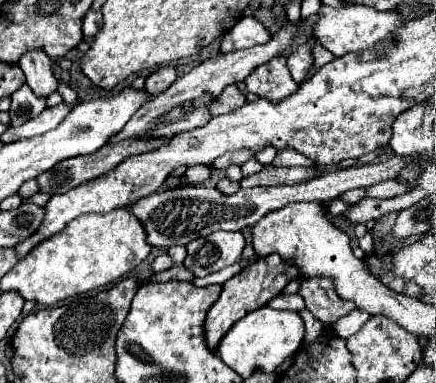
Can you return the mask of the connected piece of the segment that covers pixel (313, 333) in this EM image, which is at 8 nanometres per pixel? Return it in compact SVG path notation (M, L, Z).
M302 309L302 311L298 311L298 315L302 317L302 321L304 321L304 327L306 327L306 337L304 337L304 341L306 343L312 343L318 335L322 335L322 323L308 311L308 309Z

